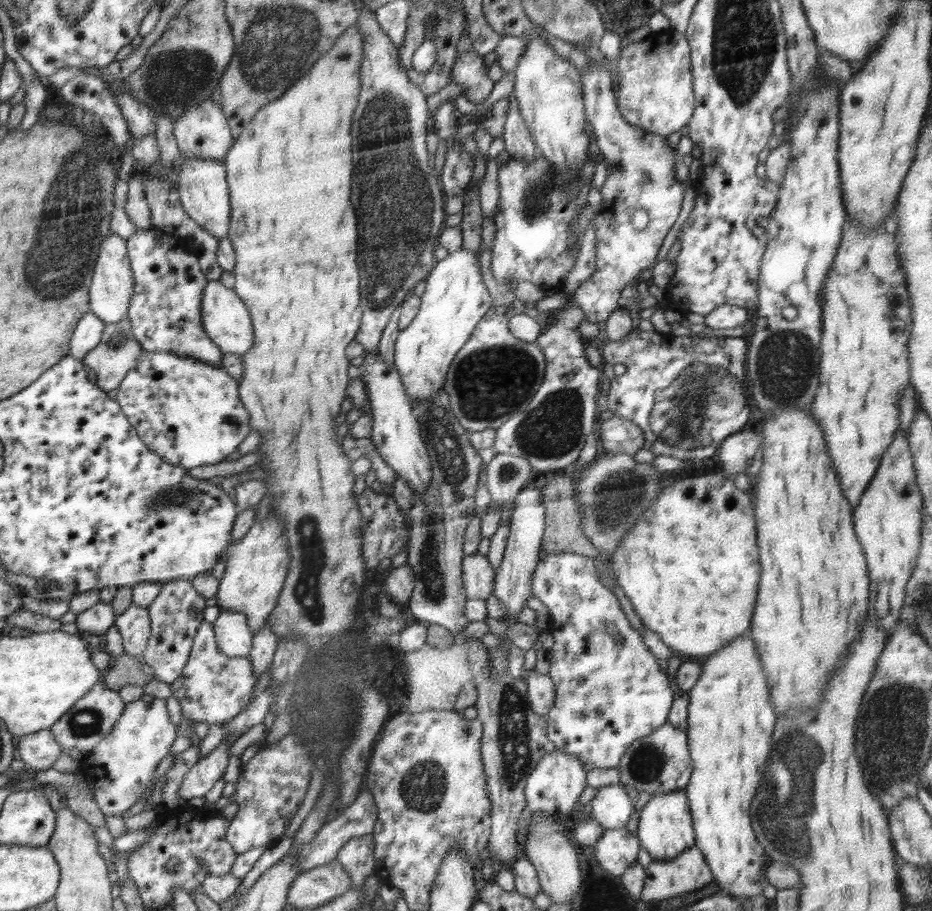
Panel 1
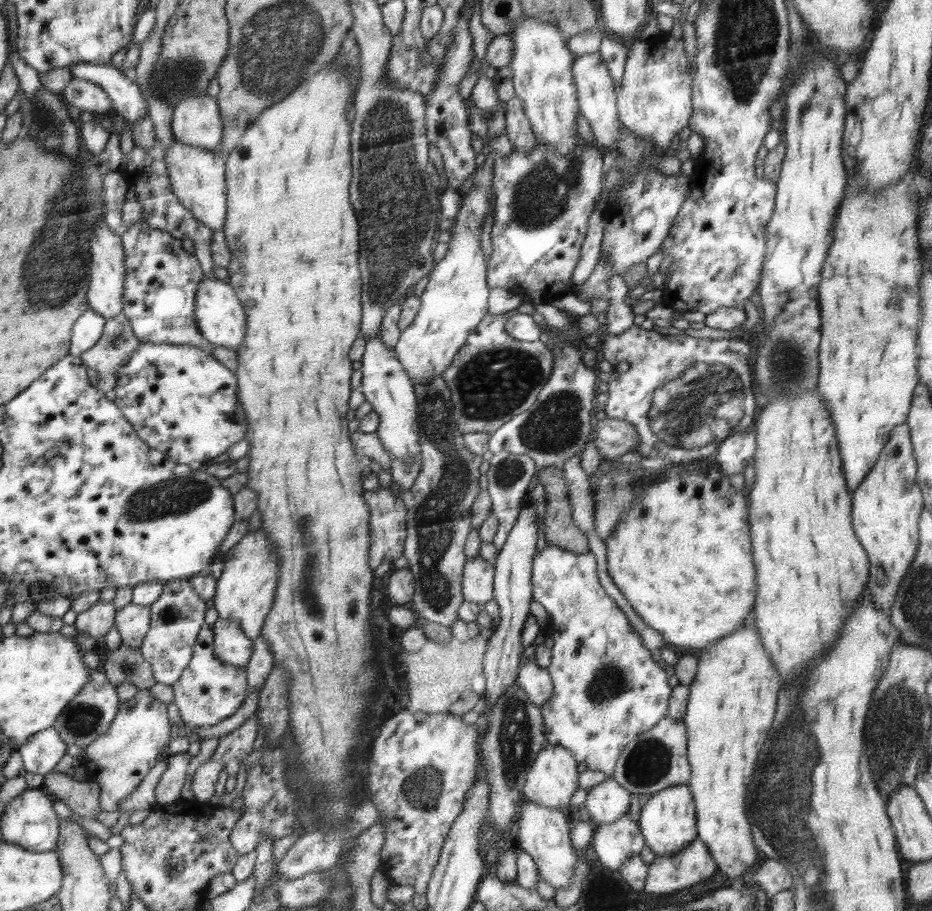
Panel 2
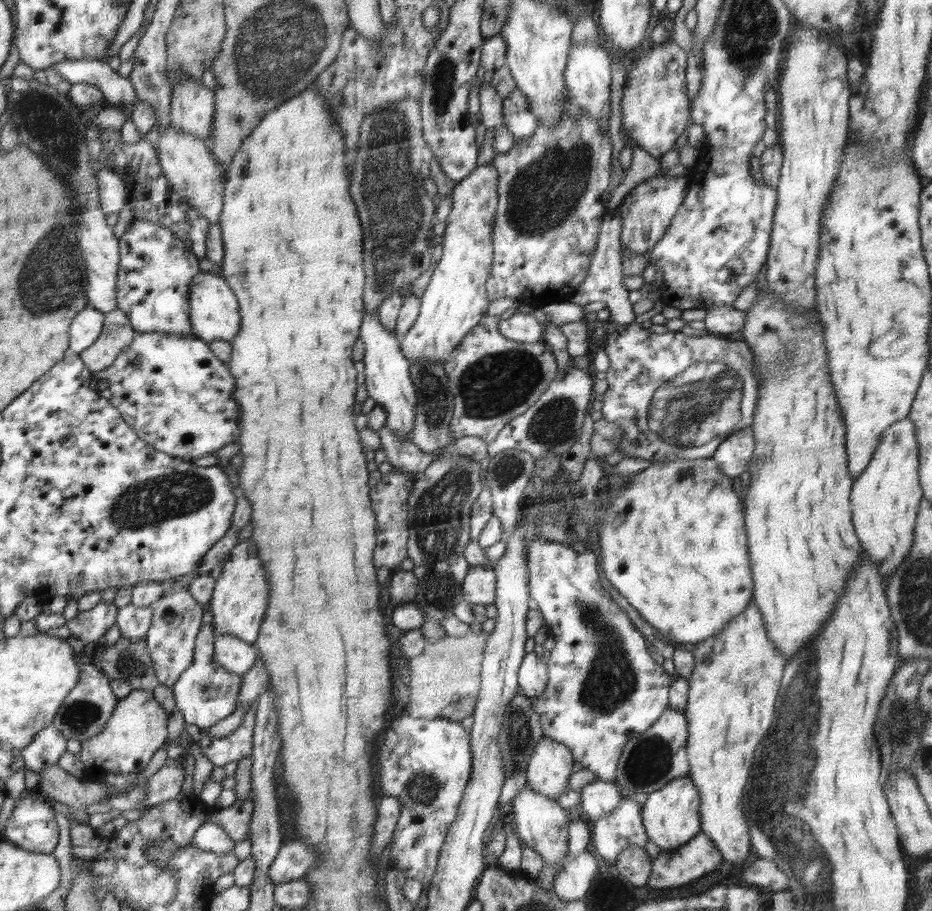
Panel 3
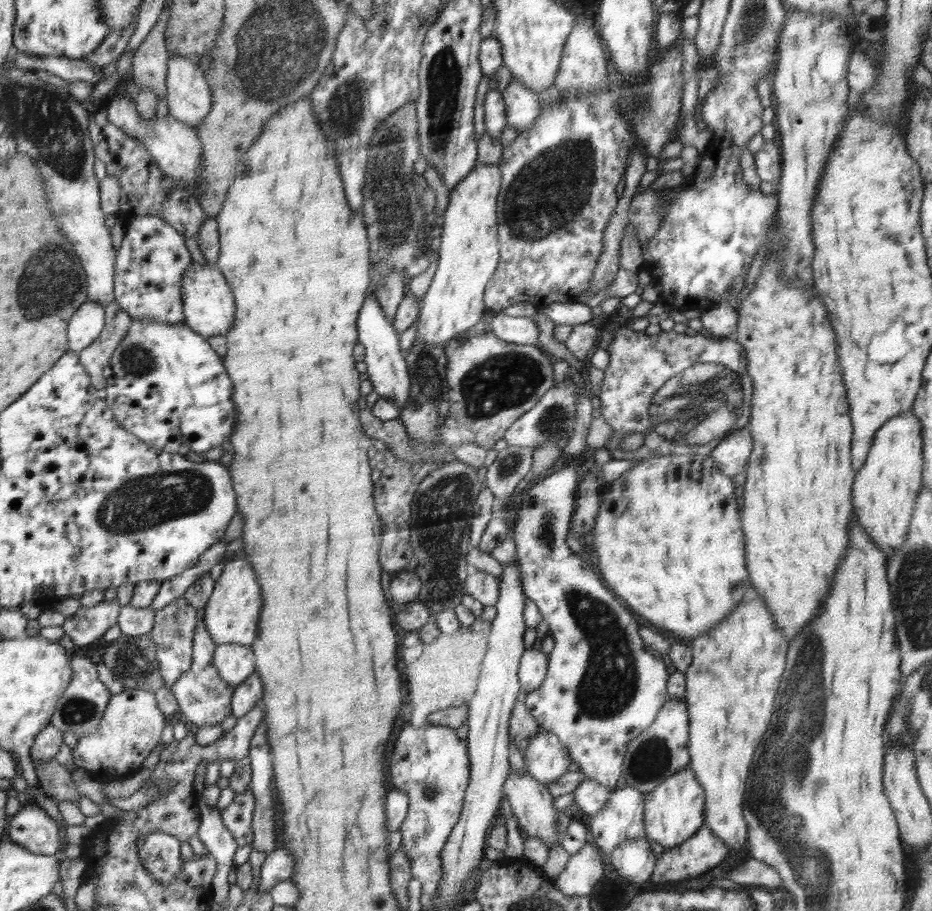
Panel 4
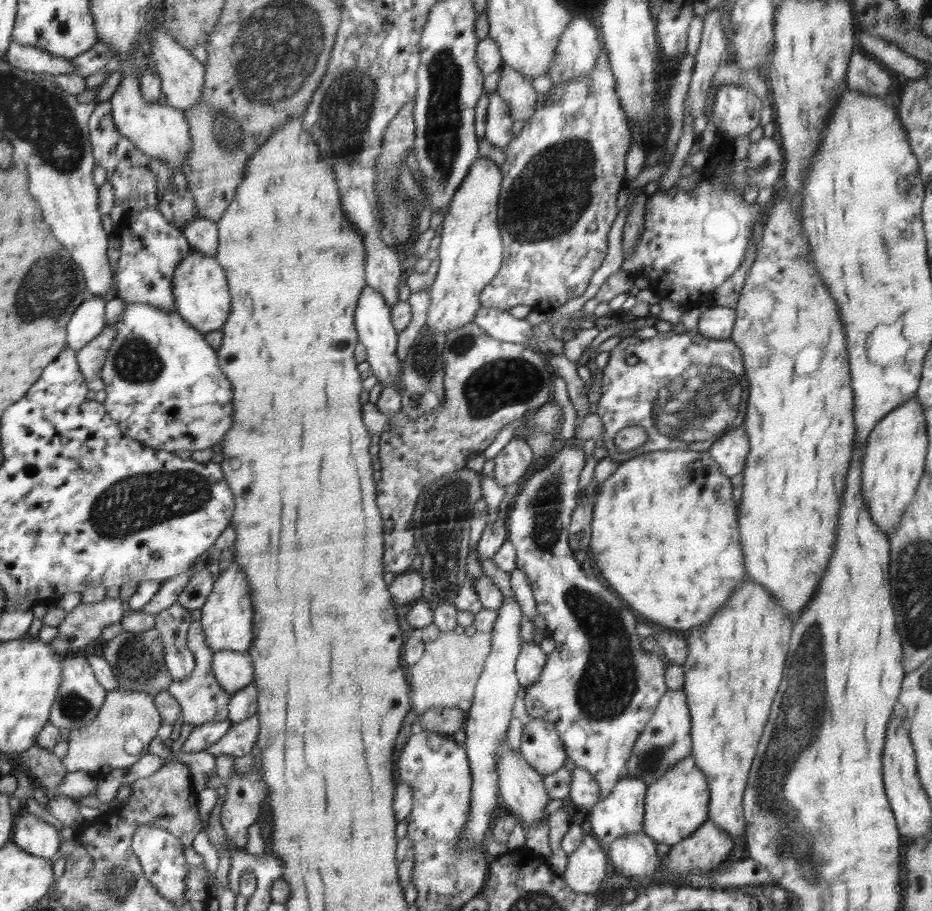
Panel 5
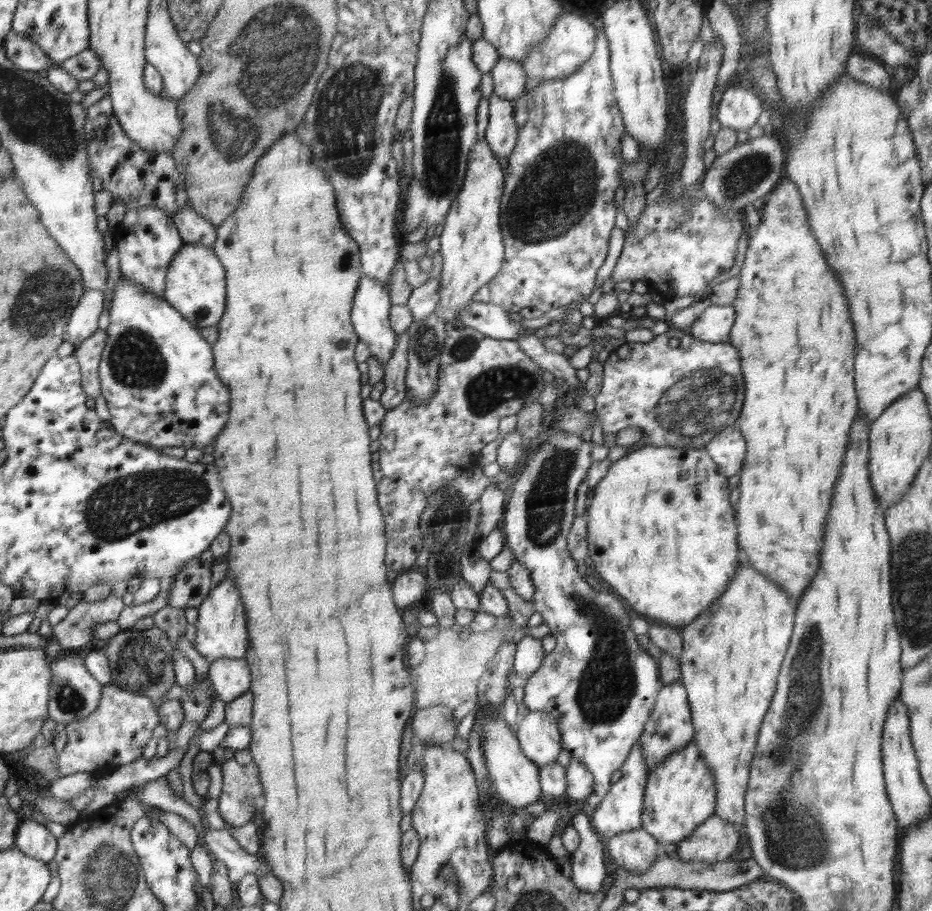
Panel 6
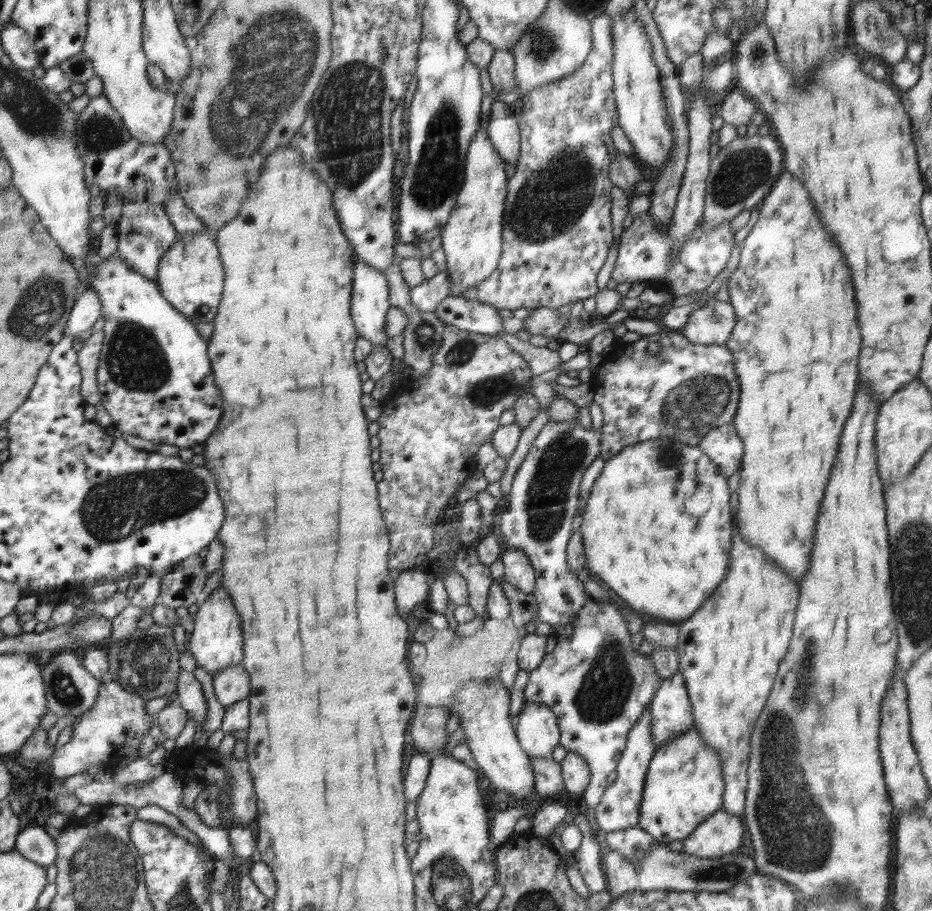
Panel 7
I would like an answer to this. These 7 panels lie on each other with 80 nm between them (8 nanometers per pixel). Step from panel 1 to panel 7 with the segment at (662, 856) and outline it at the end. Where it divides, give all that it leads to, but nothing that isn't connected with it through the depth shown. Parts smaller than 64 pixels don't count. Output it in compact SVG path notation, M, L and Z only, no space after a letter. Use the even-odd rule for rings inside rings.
M696 726L663 744L651 758L641 807L639 827L664 845L684 840L701 822L721 808L724 781L719 754L702 742Z

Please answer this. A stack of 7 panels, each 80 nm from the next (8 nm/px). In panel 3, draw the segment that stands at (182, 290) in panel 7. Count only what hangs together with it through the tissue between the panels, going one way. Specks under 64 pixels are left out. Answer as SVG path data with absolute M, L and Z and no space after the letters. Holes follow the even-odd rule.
M199 272L190 286L190 306L193 332L200 339L207 343L215 340L231 342L239 334L242 323L240 304L223 276L214 272Z

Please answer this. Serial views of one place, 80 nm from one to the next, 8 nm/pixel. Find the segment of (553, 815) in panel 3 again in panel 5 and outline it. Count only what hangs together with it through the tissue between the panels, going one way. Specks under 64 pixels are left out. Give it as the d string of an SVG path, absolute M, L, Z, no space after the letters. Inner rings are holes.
M506 740L497 748L499 761L497 762L497 773L499 776L499 796L502 804L507 806L511 814L516 814L521 818L521 823L525 827L538 824L541 820L547 819L544 815L544 808L550 802L547 790L543 785L543 776L530 766L520 752L514 753L512 747Z

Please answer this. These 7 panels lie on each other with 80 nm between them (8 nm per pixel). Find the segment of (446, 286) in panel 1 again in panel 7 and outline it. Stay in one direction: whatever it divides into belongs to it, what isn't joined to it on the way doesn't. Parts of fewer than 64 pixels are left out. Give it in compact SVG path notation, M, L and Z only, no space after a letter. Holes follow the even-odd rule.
M488 127L479 128L465 160L465 182L459 191L456 204L452 207L448 222L439 231L442 238L442 249L446 255L447 275L451 282L448 296L460 297L463 292L474 288L486 280L497 267L502 253L502 223L504 216L504 203L508 190L508 176L505 170L506 161L503 160L488 139Z

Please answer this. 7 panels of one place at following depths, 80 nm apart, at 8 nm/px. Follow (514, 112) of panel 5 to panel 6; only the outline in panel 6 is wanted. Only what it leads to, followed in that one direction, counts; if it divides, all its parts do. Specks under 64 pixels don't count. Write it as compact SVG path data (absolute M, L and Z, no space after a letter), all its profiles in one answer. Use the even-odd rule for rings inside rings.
M500 56L490 73L492 73L494 82L494 95L515 104L523 94L528 93L524 87L527 74L523 71L523 66L514 60Z

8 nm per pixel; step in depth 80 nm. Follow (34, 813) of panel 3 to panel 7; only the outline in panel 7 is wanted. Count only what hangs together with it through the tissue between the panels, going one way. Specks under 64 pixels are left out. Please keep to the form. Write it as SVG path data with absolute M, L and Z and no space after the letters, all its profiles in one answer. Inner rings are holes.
M31 825L26 827L26 830L17 836L17 847L15 850L27 859L38 863L38 866L48 868L52 864L55 864L56 845L56 840L52 840L42 830L42 826Z

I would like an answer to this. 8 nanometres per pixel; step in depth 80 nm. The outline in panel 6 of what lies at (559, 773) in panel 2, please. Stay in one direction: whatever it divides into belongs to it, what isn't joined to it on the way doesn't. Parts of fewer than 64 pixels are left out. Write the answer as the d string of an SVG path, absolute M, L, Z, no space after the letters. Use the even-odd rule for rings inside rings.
M538 710L521 714L517 739L522 752L538 766L554 764L562 749L561 733L548 712Z

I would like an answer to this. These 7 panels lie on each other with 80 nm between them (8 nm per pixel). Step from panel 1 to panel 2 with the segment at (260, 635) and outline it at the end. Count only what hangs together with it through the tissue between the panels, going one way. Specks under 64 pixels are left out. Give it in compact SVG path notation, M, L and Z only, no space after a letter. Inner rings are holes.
M262 637L253 640L254 652L244 670L248 673L248 692L260 690L266 682L266 677L273 670L274 658L270 652L268 641Z

